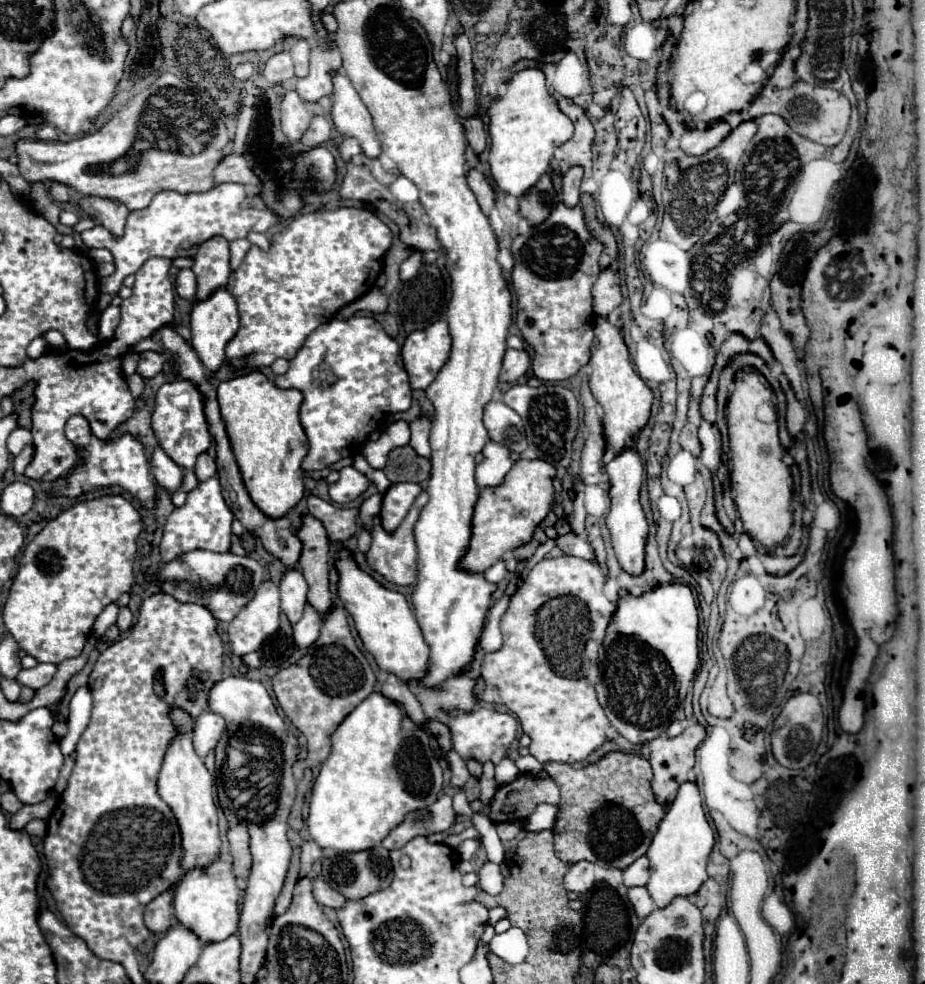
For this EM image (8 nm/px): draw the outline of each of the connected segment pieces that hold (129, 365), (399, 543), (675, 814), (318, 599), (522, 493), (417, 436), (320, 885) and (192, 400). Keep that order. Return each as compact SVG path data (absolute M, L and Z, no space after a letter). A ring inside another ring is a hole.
M129 352L122 361L123 374L125 376L132 375L136 372L137 364L140 360L140 354Z
M425 491L415 499L411 511L407 513L403 523L393 533L385 531L381 527L381 517L379 517L381 501L383 501L383 495L375 493L373 497L369 497L361 503L361 511L359 511L363 529L371 533L371 549L365 553L367 565L393 585L413 585L417 581L417 545L415 545L415 537L413 537L413 525L419 519L421 509L425 507Z
M685 781L679 787L675 801L669 805L665 817L655 831L651 847L647 851L651 877L647 883L647 891L651 893L657 907L667 907L669 901L677 895L693 895L703 881L707 879L707 859L715 845L715 833L705 817L703 801L697 783Z
M309 513L301 517L301 527L295 531L299 541L303 543L301 557L297 561L309 585L309 603L325 615L333 605L335 597L329 591L329 541L323 529L323 523Z
M519 459L499 487L483 489L471 521L471 545L467 553L459 559L459 569L467 569L467 573L483 573L493 563L497 563L507 551L529 543L537 525L553 509L553 477L555 467L551 463L541 459Z
M417 417L415 421L409 423L411 429L411 441L409 445L419 453L419 457L429 459L431 457L431 447L429 447L429 431L431 431L431 419L429 417Z
M315 879L315 883L313 883L313 897L315 897L315 901L317 901L319 905L331 907L331 909L341 909L341 907L347 903L347 899L345 899L341 893L333 891L333 889L331 889L325 881L321 881L321 879Z
M177 379L159 387L151 415L151 427L155 429L159 447L183 469L193 469L197 457L213 443L209 421L205 417L205 397L201 389L189 379Z

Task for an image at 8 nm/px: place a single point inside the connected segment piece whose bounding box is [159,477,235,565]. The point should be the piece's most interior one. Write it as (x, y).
(204, 522)

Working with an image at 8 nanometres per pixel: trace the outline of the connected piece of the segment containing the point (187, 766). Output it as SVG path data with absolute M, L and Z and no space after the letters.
M173 709L171 719L181 729L181 733L171 741L167 749L167 755L159 773L157 789L159 789L159 797L171 807L179 823L181 849L183 849L181 869L185 875L187 869L207 869L207 865L211 865L211 861L215 861L215 857L219 855L221 839L217 829L217 807L213 801L213 777L209 775L203 759L197 757L197 753L193 751L193 743L191 743L193 723L189 715L183 713L181 709Z

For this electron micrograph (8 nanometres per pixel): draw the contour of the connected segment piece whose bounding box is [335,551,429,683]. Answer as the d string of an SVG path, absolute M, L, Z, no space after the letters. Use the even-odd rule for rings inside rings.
M347 551L335 557L335 567L339 571L339 599L353 617L365 649L375 657L377 665L383 671L397 675L405 683L409 683L411 679L419 681L419 677L427 673L429 649L405 597L397 591L385 589L371 575L363 573Z

